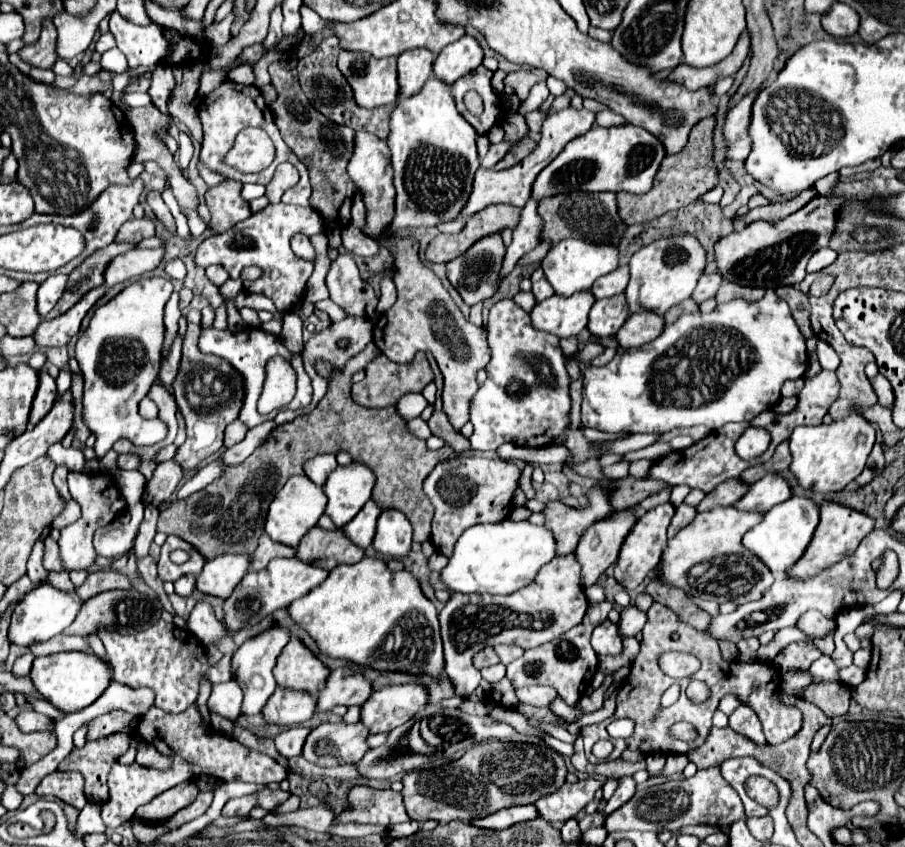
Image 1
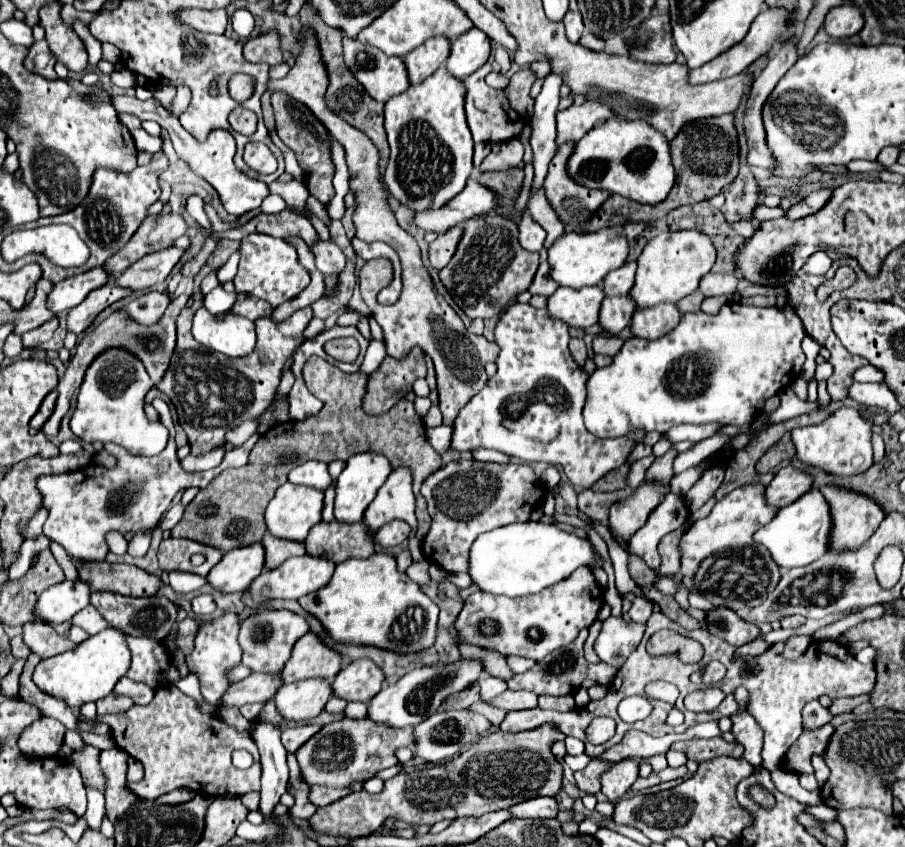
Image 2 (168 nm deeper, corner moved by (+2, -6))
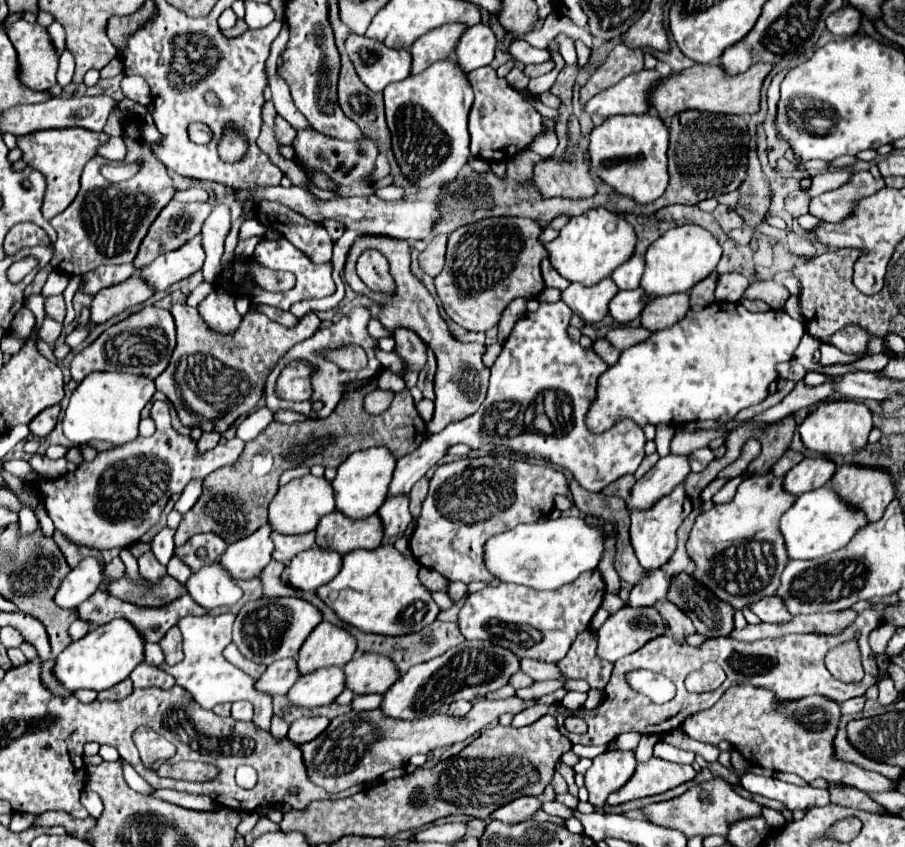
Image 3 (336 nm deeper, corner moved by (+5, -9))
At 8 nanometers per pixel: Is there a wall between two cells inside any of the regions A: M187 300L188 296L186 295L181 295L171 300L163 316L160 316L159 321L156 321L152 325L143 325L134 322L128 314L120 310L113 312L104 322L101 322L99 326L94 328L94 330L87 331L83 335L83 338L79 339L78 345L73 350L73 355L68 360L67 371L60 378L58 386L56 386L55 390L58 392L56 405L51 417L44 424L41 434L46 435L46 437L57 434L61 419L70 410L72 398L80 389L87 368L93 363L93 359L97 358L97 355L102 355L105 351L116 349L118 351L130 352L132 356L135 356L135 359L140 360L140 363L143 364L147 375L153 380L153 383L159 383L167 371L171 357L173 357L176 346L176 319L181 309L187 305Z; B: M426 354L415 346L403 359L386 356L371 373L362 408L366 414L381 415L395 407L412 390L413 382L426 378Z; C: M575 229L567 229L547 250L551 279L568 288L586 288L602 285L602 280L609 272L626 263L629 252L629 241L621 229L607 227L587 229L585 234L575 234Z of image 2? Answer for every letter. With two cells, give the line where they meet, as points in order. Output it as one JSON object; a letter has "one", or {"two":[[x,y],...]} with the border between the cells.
{"A":"one","B":"one","C":"one"}

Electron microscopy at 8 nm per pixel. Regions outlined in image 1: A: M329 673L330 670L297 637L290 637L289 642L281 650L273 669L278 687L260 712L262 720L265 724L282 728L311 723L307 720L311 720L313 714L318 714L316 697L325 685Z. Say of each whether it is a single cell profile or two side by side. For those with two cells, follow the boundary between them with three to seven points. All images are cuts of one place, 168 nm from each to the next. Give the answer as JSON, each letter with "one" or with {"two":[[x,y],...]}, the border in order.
{"A":{"two":[[278,687],[292,689],[297,692],[308,692],[315,697]]}}

